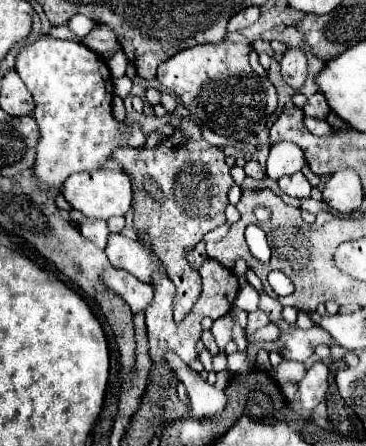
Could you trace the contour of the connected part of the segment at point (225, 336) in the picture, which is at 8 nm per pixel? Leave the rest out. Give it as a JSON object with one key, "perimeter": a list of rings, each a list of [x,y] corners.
{"perimeter":[[[228,314],[222,316],[222,318],[218,318],[218,320],[214,322],[212,334],[214,334],[216,344],[220,346],[220,350],[224,350],[224,346],[232,340],[232,326],[234,326],[234,322],[232,322],[232,318],[230,318]]]}

